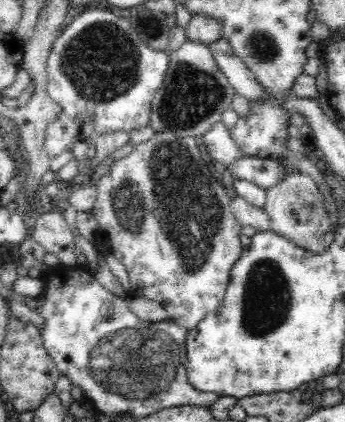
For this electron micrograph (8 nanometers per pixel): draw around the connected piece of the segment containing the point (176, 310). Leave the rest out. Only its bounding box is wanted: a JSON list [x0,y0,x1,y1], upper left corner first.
[92,131,243,331]

